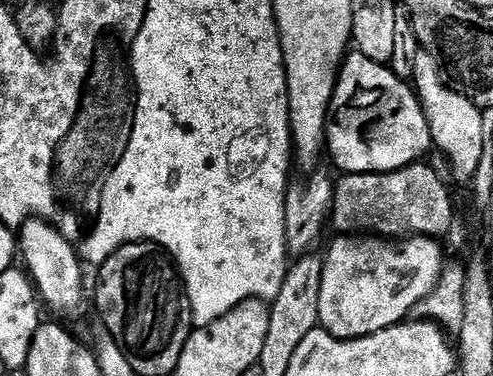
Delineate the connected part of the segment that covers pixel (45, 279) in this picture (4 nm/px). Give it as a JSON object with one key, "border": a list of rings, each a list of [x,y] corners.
{"border":[[[33,218],[21,228],[20,255],[21,258],[26,258],[28,274],[46,307],[50,306],[62,315],[74,315],[81,309],[84,263],[73,242],[64,238],[59,231],[55,231],[50,224]]]}

